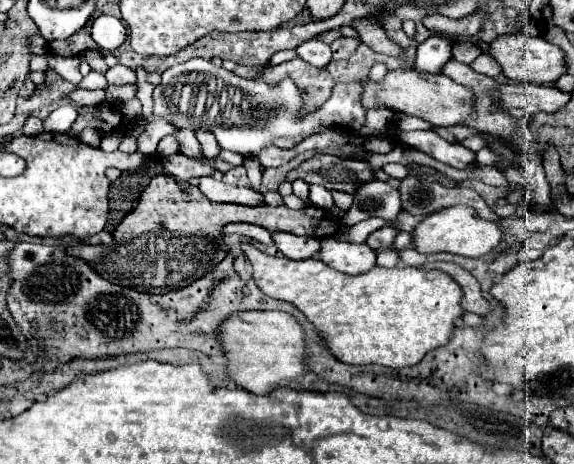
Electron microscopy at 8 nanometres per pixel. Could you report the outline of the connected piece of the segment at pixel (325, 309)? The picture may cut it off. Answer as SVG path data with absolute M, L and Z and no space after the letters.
M243 243L243 253L253 267L259 289L273 299L297 305L317 327L329 351L349 365L417 365L429 351L451 341L453 329L465 313L459 283L439 269L385 269L375 265L363 275L343 275L321 259L293 261L287 257L271 257L253 243Z

